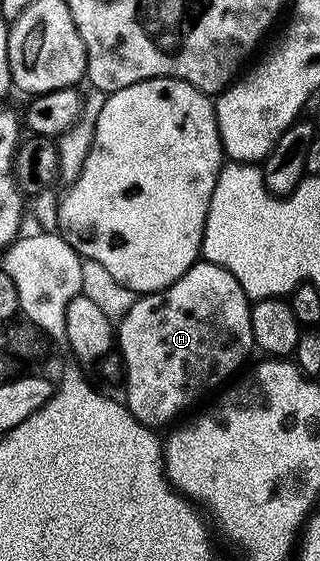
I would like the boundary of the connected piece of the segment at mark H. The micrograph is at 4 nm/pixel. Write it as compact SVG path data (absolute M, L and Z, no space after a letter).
M207 262L193 264L169 288L164 288L161 292L150 292L133 300L136 301L129 306L128 313L121 318L120 324L118 320L118 327L114 332L114 344L122 361L123 399L130 414L138 422L142 422L142 426L160 430L163 424L171 425L179 421L179 416L187 408L194 407L215 388L223 389L237 375L235 372L247 362L248 355L254 352L250 326L252 304L238 278L234 278L230 270Z

